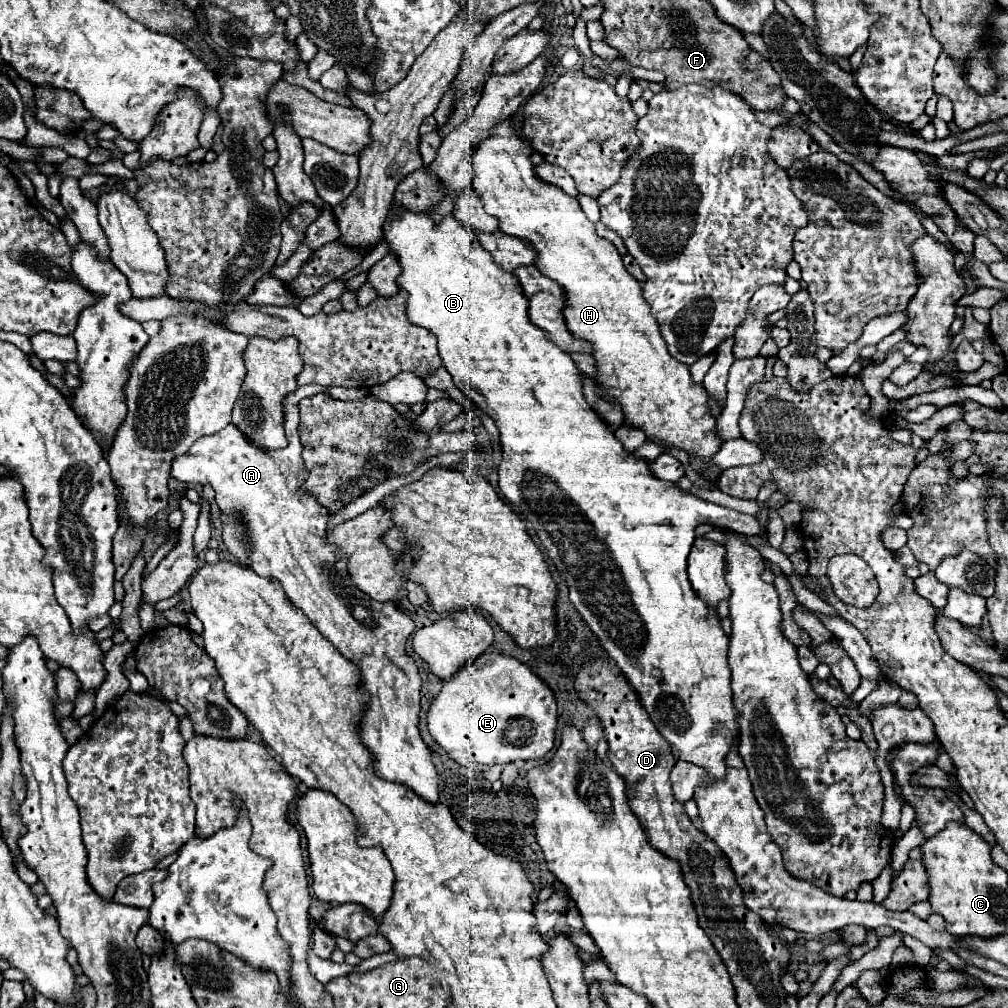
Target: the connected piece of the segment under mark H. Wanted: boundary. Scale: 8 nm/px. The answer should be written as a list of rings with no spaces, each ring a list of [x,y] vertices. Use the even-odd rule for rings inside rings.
[[[512,118],[496,122],[490,128],[490,136],[480,140],[478,148],[474,150],[476,178],[472,186],[482,198],[484,210],[500,220],[500,230],[504,234],[528,240],[538,252],[536,268],[544,276],[556,280],[566,290],[566,324],[576,338],[594,344],[594,360],[598,362],[598,374],[594,378],[600,386],[608,388],[606,396],[610,396],[622,406],[626,414],[624,420],[632,426],[642,428],[648,440],[656,444],[666,442],[670,446],[696,454],[708,466],[702,476],[716,480],[722,470],[712,462],[712,456],[718,452],[722,442],[716,436],[716,418],[710,414],[706,389],[692,382],[686,364],[680,364],[668,354],[656,318],[650,314],[650,306],[642,298],[642,288],[638,280],[630,276],[624,268],[622,256],[618,254],[614,244],[596,234],[594,224],[586,218],[584,210],[572,196],[568,196],[562,188],[548,184],[536,176],[534,164],[530,160],[532,154],[532,146],[516,136]]]

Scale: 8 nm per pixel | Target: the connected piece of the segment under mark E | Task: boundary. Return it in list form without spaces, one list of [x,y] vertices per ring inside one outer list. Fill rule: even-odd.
[[[486,652],[474,662],[462,666],[452,678],[444,680],[442,690],[432,700],[428,710],[428,730],[442,750],[462,766],[470,764],[508,764],[516,760],[542,758],[554,746],[558,724],[556,700],[552,690],[520,660]]]

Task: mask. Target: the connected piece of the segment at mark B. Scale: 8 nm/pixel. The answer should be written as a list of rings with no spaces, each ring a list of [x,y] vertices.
[[[404,212],[402,216],[388,216],[388,220],[384,224],[384,240],[390,244],[390,252],[396,254],[400,264],[402,264],[402,274],[398,278],[398,286],[408,290],[408,318],[414,324],[428,328],[438,338],[438,354],[440,354],[446,370],[450,372],[454,384],[468,398],[472,398],[476,402],[478,410],[488,414],[500,430],[500,442],[502,442],[504,458],[500,462],[498,474],[500,474],[502,494],[508,498],[508,502],[512,502],[516,506],[516,510],[524,516],[524,520],[528,520],[532,524],[532,528],[536,530],[536,536],[538,536],[540,544],[546,548],[548,556],[552,558],[560,578],[568,584],[572,604],[576,606],[576,610],[580,612],[584,622],[590,626],[590,630],[598,636],[600,644],[606,648],[610,658],[616,660],[616,664],[620,666],[620,672],[632,682],[636,692],[640,694],[640,702],[646,708],[646,712],[650,714],[650,720],[654,722],[656,730],[674,746],[680,760],[698,764],[698,766],[706,768],[710,774],[714,774],[716,778],[722,778],[726,774],[724,756],[728,754],[728,750],[732,746],[730,742],[732,742],[734,734],[738,734],[736,710],[732,706],[732,690],[730,690],[728,636],[722,632],[718,616],[710,614],[706,604],[694,594],[694,590],[688,582],[688,574],[686,574],[686,560],[688,560],[690,548],[696,540],[694,530],[698,524],[706,522],[706,524],[712,524],[718,528],[726,526],[726,528],[738,530],[738,532],[748,534],[748,536],[760,534],[762,524],[754,516],[722,508],[718,504],[712,504],[712,502],[706,502],[706,500],[694,496],[692,492],[684,492],[682,488],[678,488],[676,482],[662,482],[660,478],[654,478],[654,474],[650,474],[650,462],[636,458],[632,452],[628,452],[622,446],[622,442],[614,436],[612,426],[606,420],[602,420],[586,402],[584,392],[582,392],[582,376],[580,376],[576,362],[570,358],[570,354],[566,354],[562,348],[558,348],[554,342],[550,342],[546,338],[546,334],[542,334],[542,330],[538,330],[538,326],[532,326],[532,322],[528,318],[528,298],[526,298],[526,294],[522,294],[522,286],[520,286],[518,278],[508,274],[508,272],[502,272],[494,264],[492,256],[480,246],[474,232],[468,230],[466,226],[462,226],[462,222],[458,222],[456,218],[446,218],[440,222],[440,226],[434,226],[434,222],[430,220],[430,216],[426,212],[420,212],[420,214]]]

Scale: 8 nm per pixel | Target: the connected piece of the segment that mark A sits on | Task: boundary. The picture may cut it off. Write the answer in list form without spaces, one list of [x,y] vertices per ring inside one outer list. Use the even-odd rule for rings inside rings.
[[[306,384],[284,398],[282,406],[284,406],[284,430],[288,440],[286,448],[264,450],[264,448],[252,446],[250,438],[246,438],[234,424],[230,424],[218,434],[200,438],[190,446],[190,450],[184,456],[178,456],[172,462],[172,476],[186,484],[202,484],[202,486],[208,484],[214,488],[216,504],[220,506],[222,514],[232,520],[238,520],[244,526],[250,568],[260,576],[278,580],[282,584],[282,590],[290,598],[290,602],[308,616],[308,620],[316,626],[316,630],[326,640],[330,640],[342,656],[346,656],[352,664],[360,668],[362,690],[368,694],[366,708],[360,716],[360,742],[368,748],[368,752],[374,758],[374,774],[382,780],[408,786],[428,804],[438,804],[440,776],[432,764],[430,750],[422,742],[422,736],[418,732],[420,674],[414,660],[406,656],[406,640],[416,626],[412,618],[400,612],[392,602],[376,602],[350,582],[348,570],[346,570],[348,562],[344,552],[324,542],[328,518],[322,516],[320,512],[322,508],[316,502],[316,498],[302,490],[302,484],[306,480],[306,470],[302,462],[302,440],[298,434],[298,426],[300,426],[298,404],[302,398],[314,396],[318,392],[320,392],[318,384]],[[366,618],[372,620],[372,628],[366,628],[362,624],[362,620]]]

